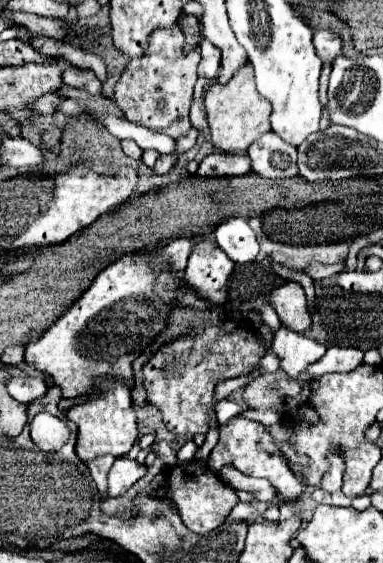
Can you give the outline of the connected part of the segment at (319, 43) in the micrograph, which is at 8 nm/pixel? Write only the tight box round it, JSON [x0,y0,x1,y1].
[314,28,342,62]

